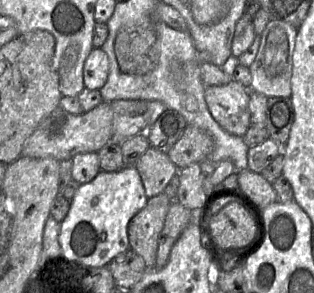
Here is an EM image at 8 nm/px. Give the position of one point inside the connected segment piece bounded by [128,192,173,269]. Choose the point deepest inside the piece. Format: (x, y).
(144, 229)

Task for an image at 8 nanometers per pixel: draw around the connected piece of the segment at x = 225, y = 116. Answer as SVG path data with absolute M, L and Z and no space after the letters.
M233 78L226 85L206 86L204 97L212 117L228 133L244 137L251 126L250 88Z

